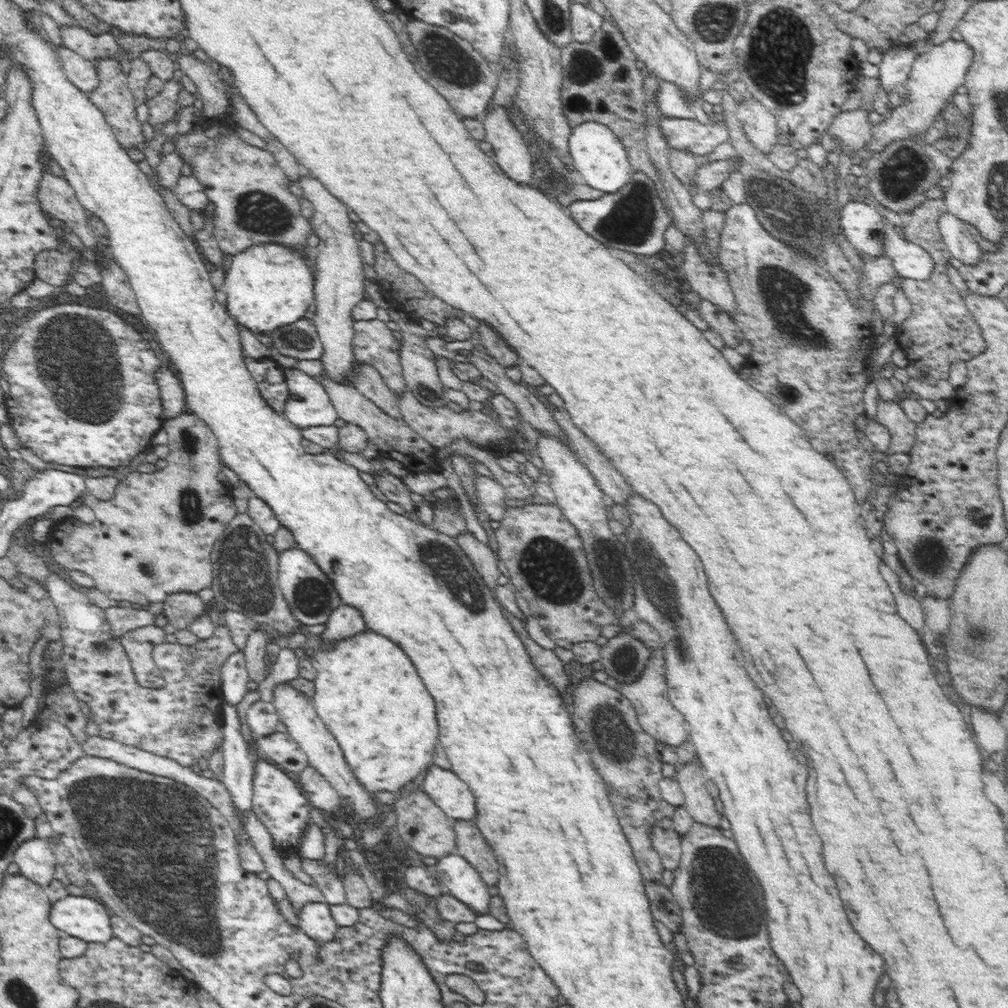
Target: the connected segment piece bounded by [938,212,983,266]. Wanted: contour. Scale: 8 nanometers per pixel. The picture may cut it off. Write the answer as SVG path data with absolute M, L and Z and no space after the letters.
M946 212L938 221L939 231L957 265L976 265L980 262L982 249L976 238L964 227L964 221Z

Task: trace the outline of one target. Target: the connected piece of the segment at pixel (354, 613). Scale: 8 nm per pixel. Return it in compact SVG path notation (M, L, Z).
M348 605L334 609L325 626L325 630L320 634L324 649L329 649L334 641L368 630L360 610Z

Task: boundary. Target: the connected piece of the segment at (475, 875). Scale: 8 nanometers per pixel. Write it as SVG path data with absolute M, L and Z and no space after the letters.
M456 852L439 858L432 868L445 893L464 901L470 909L483 915L488 912L490 894L479 872Z

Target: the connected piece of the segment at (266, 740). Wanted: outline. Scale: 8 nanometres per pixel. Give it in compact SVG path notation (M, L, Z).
M287 733L275 734L256 739L257 748L270 758L274 765L285 772L300 772L309 765L306 753Z

